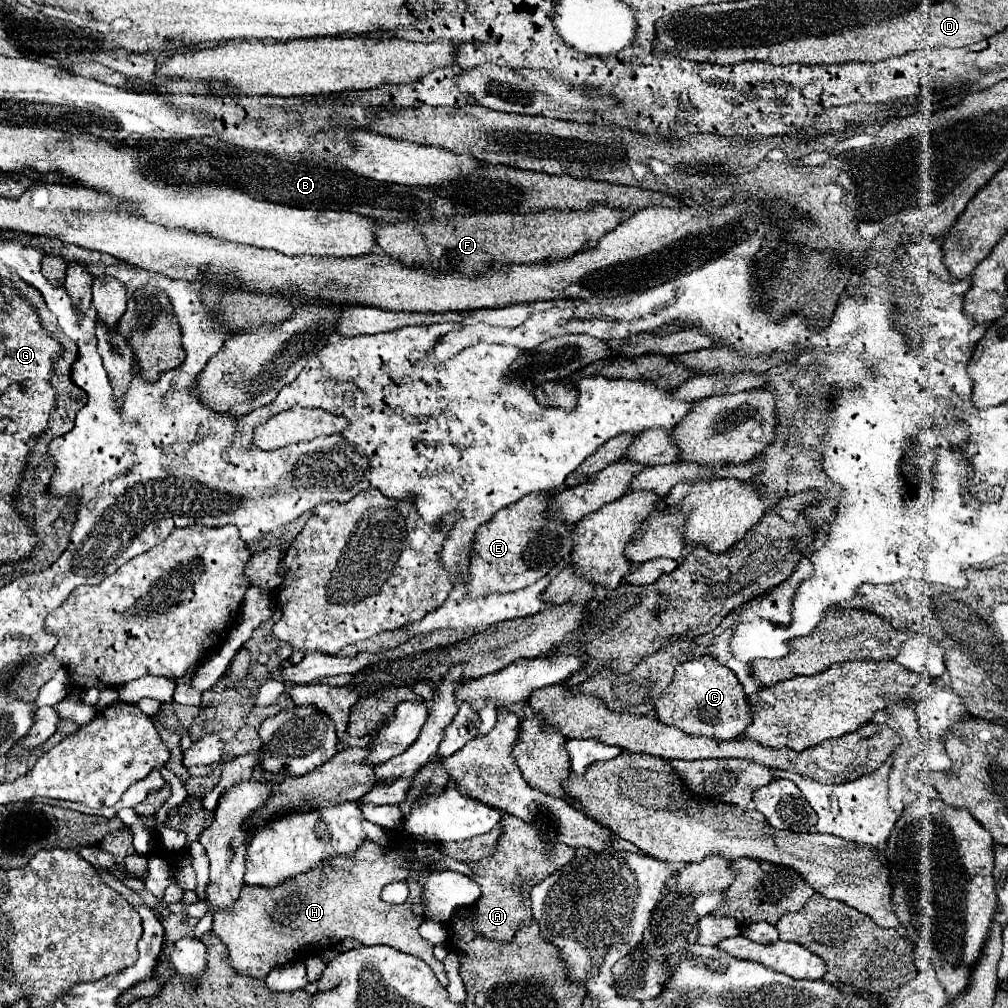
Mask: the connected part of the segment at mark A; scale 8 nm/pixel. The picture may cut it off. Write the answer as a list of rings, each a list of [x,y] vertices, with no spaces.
[[[502,813],[502,835],[498,837],[498,843],[494,847],[494,855],[488,855],[486,859],[478,859],[478,863],[466,863],[472,869],[470,879],[474,879],[482,895],[470,909],[456,909],[454,917],[470,917],[470,925],[478,935],[484,935],[488,939],[508,943],[512,941],[518,927],[522,927],[524,921],[532,919],[530,911],[530,891],[534,885],[538,885],[542,879],[552,875],[554,871],[562,869],[572,857],[574,847],[566,847],[564,843],[558,843],[558,831],[556,825],[546,817],[546,813],[538,815],[538,819],[526,823],[522,819],[514,819],[514,815]]]

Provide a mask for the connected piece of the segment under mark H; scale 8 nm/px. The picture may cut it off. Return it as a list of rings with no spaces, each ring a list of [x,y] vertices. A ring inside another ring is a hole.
[[[392,831],[392,843],[390,847],[380,847],[378,843],[366,841],[360,845],[360,849],[356,851],[354,857],[342,857],[342,859],[334,859],[332,865],[322,867],[320,869],[312,869],[310,873],[298,875],[278,887],[252,887],[252,885],[244,885],[242,893],[238,897],[238,903],[234,903],[234,911],[226,913],[226,911],[214,911],[214,927],[212,931],[228,945],[230,949],[230,961],[232,967],[238,971],[238,975],[246,975],[246,977],[258,977],[264,979],[268,975],[270,969],[284,965],[286,961],[296,961],[302,953],[302,959],[310,957],[310,955],[318,955],[320,951],[338,945],[342,939],[352,937],[364,945],[390,945],[402,953],[410,953],[420,957],[424,963],[428,963],[434,971],[434,975],[438,977],[438,981],[446,987],[448,985],[448,977],[444,971],[444,963],[436,961],[436,957],[432,955],[432,943],[428,943],[424,937],[420,937],[418,927],[422,925],[424,917],[422,917],[422,905],[420,905],[420,893],[422,887],[420,883],[416,883],[416,879],[410,879],[410,869],[414,871],[440,871],[444,869],[440,863],[428,861],[428,859],[418,859],[412,853],[412,843],[408,845],[408,835],[404,831]],[[407,880],[409,895],[404,903],[397,905],[388,905],[384,901],[380,901],[380,889],[386,883],[394,883]]]

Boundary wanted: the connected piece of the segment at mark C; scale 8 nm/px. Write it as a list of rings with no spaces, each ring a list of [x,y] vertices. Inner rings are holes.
[[[700,655],[676,667],[672,683],[666,693],[654,703],[656,719],[686,731],[688,735],[702,735],[718,741],[730,741],[744,733],[750,725],[752,709],[746,703],[746,693],[738,677],[718,663],[712,655]]]

